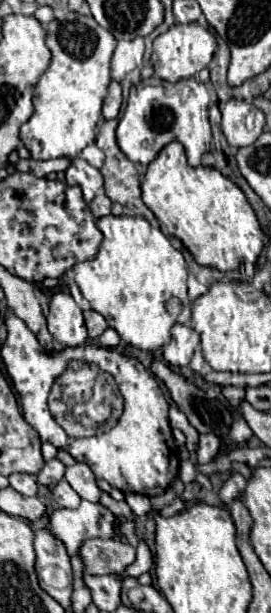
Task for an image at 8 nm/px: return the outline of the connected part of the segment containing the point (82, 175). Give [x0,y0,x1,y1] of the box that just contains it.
[65,157,103,203]

